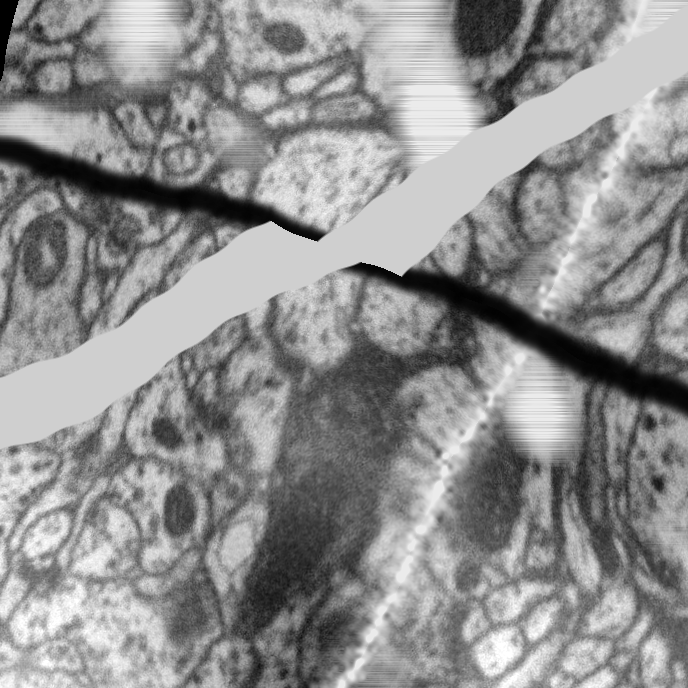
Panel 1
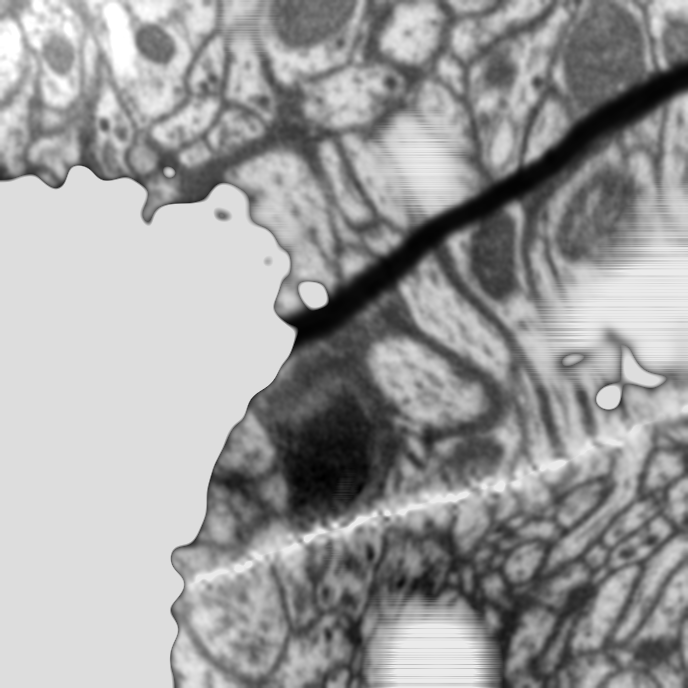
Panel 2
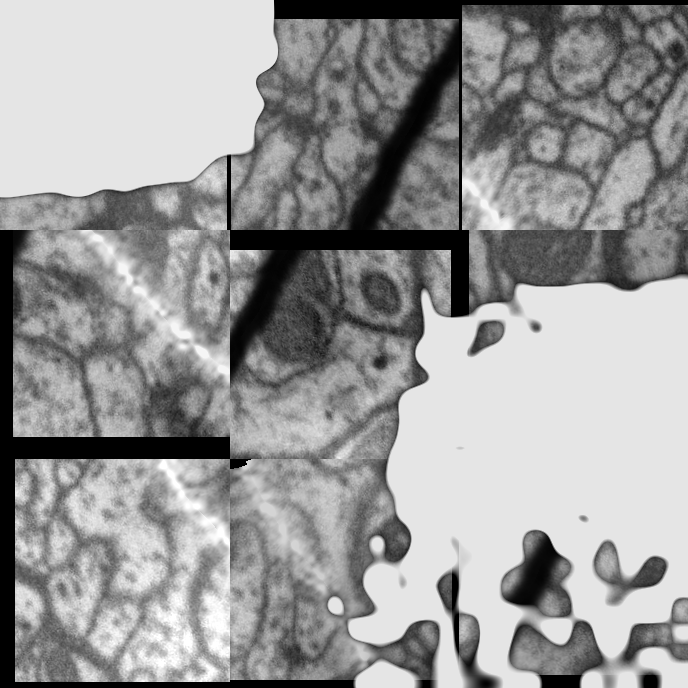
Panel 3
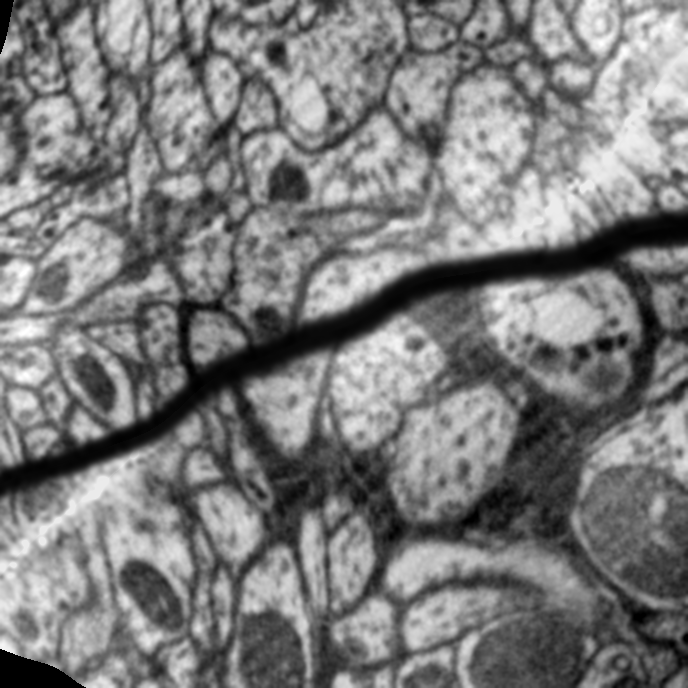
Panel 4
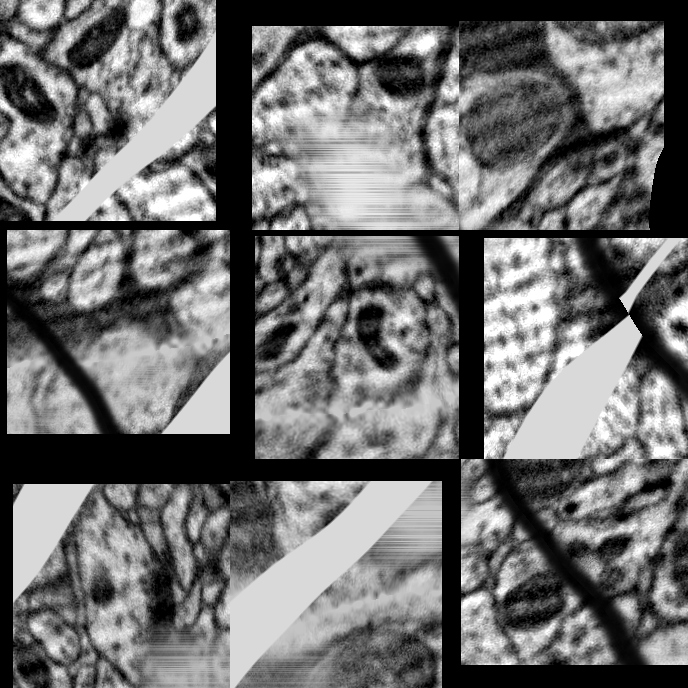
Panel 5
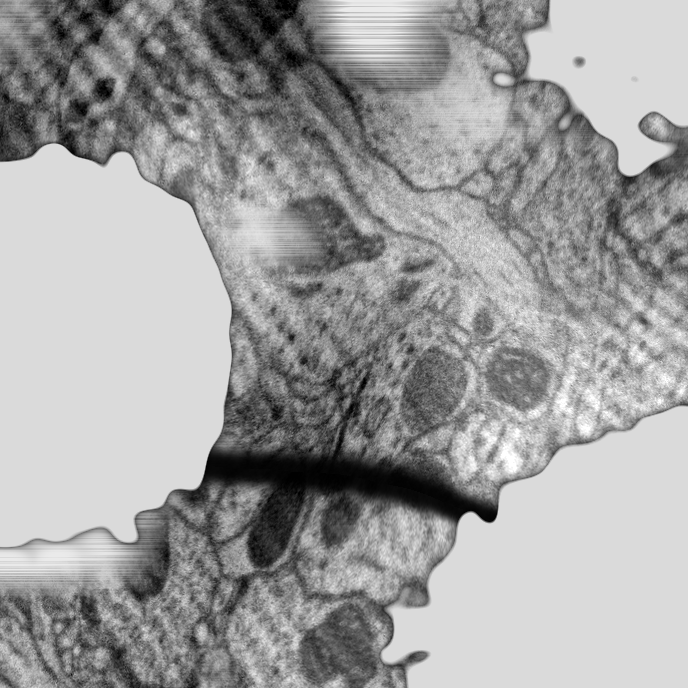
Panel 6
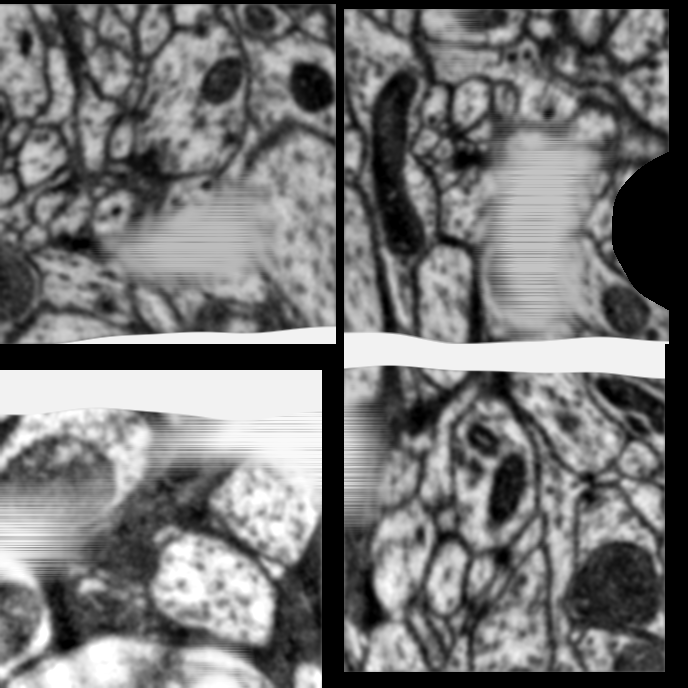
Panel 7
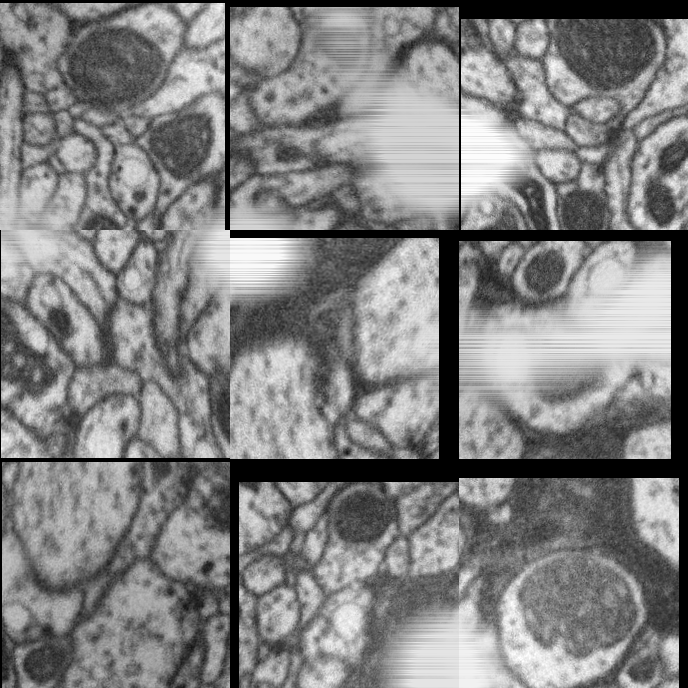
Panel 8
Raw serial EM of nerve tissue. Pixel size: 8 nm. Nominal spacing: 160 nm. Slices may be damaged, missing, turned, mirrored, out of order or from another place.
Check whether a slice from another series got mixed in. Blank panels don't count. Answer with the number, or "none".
6

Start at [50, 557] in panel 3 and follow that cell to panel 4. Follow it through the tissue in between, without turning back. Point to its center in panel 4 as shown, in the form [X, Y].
[57, 398]

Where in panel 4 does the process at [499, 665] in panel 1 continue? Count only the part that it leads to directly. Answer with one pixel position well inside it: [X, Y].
[675, 204]

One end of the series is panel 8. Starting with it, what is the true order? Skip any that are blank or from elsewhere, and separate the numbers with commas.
8, 7, 5, 4, 3, 2, 1

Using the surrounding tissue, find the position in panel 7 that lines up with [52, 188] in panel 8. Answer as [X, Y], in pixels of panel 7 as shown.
[16, 153]

